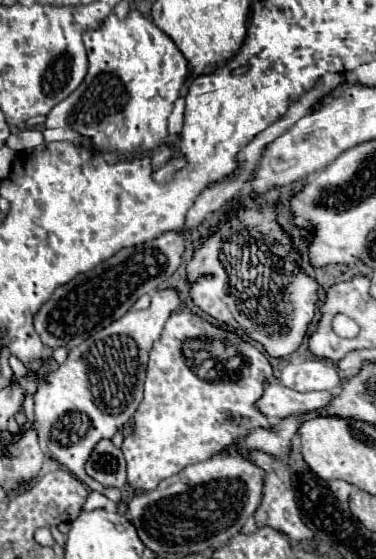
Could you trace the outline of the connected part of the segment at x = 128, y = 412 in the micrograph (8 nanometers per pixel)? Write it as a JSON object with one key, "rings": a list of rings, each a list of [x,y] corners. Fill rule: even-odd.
{"rings":[[[175,289],[155,291],[149,309],[127,311],[121,319],[73,347],[67,361],[47,375],[49,383],[39,385],[35,393],[35,429],[37,435],[41,435],[41,445],[45,445],[49,455],[67,467],[79,481],[93,491],[105,493],[113,503],[121,501],[121,493],[117,489],[103,489],[93,481],[85,473],[85,461],[101,439],[111,439],[133,419],[143,397],[149,349],[153,341],[161,337],[167,317],[177,309],[181,309],[181,301]]]}

